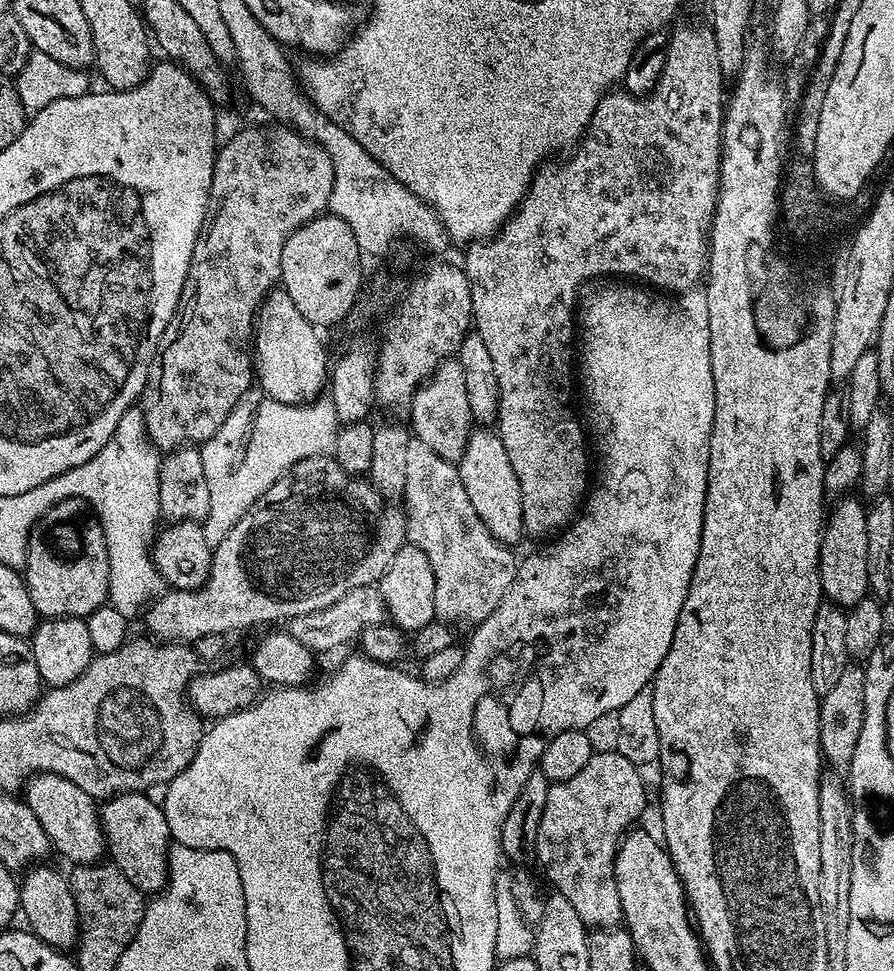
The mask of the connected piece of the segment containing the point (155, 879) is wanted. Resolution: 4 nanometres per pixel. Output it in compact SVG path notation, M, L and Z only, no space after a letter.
M121 792L120 795L111 797L99 805L100 828L104 832L104 842L106 845L107 855L110 857L111 863L118 866L118 870L122 870L122 874L126 874L126 878L130 878L130 882L134 882L134 886L145 894L155 894L163 890L168 885L168 849L170 847L170 837L168 827L166 826L166 818L164 817L164 809L159 803L156 804L151 800L151 795L143 792Z

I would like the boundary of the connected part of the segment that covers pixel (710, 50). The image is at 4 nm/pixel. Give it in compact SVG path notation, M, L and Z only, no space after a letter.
M704 22L704 24L680 24L676 29L671 29L668 38L668 53L666 54L666 66L662 78L654 86L654 90L648 93L647 96L632 96L623 90L613 90L604 96L598 102L598 106L594 110L594 114L590 118L588 128L584 135L580 137L578 143L571 149L570 154L565 158L561 164L552 164L553 162L545 162L536 170L535 176L532 178L532 184L528 187L528 193L524 195L523 202L516 207L512 217L500 227L499 232L494 236L489 236L487 240L475 241L463 249L464 260L462 259L462 267L466 278L470 282L470 300L472 302L472 323L475 332L480 335L482 342L486 342L486 350L490 354L491 360L494 361L494 378L498 378L498 414L496 415L495 427L498 429L500 437L502 438L502 446L506 446L506 454L510 458L510 466L514 466L514 474L518 478L518 490L522 490L522 522L524 523L524 531L529 537L531 536L548 536L559 533L561 530L567 529L568 525L572 523L574 517L577 515L578 509L581 507L582 501L585 499L586 493L590 488L590 472L588 476L588 452L586 447L586 432L582 427L582 420L576 417L576 412L572 409L572 384L574 388L574 368L572 372L572 315L577 315L578 312L578 297L581 295L582 289L595 276L604 276L600 278L635 278L640 282L647 282L653 289L663 290L668 294L679 294L688 291L690 288L695 288L701 283L702 277L705 275L708 267L708 242L710 239L710 225L712 222L712 212L716 208L716 194L720 190L720 137L722 135L722 125L724 122L724 109L726 107L726 84L720 75L720 67L718 66L718 46L714 42L714 34L712 33L711 23Z

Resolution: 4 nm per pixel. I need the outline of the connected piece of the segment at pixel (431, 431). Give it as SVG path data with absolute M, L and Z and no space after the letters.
M449 358L437 366L434 374L416 389L410 411L411 435L426 442L426 446L430 446L438 458L446 458L446 462L459 465L462 454L466 454L466 442L474 430L470 402L466 402L466 374L462 374L459 359Z

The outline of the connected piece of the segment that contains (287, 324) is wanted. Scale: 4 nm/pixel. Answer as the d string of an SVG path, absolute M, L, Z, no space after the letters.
M273 290L264 297L260 311L256 314L256 326L254 329L254 372L258 377L259 391L265 392L270 398L274 398L283 404L310 404L314 400L321 399L323 390L330 380L330 356L320 341L321 333L315 324L306 322L298 306L290 302L290 294L283 290Z

